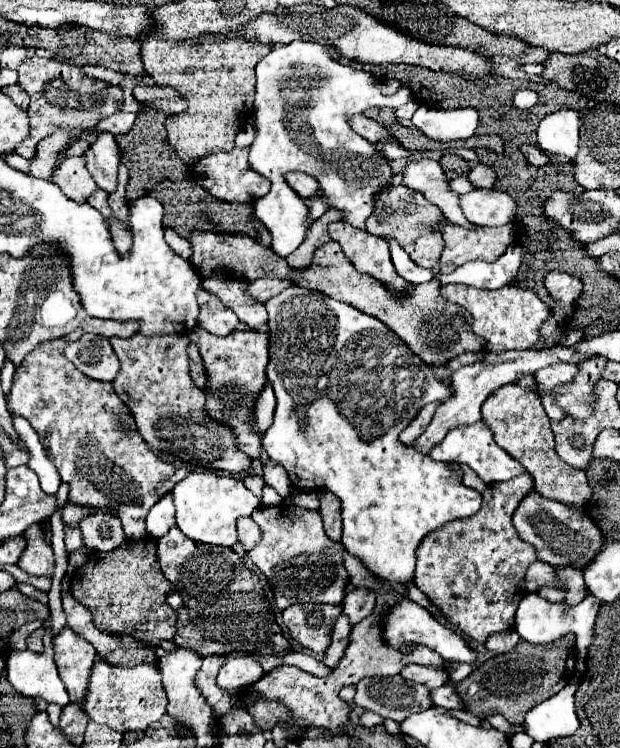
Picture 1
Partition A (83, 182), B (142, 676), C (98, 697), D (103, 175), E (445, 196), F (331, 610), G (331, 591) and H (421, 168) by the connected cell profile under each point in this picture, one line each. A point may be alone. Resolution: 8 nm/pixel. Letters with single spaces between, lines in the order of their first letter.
A
B C
D
E H
F
G

